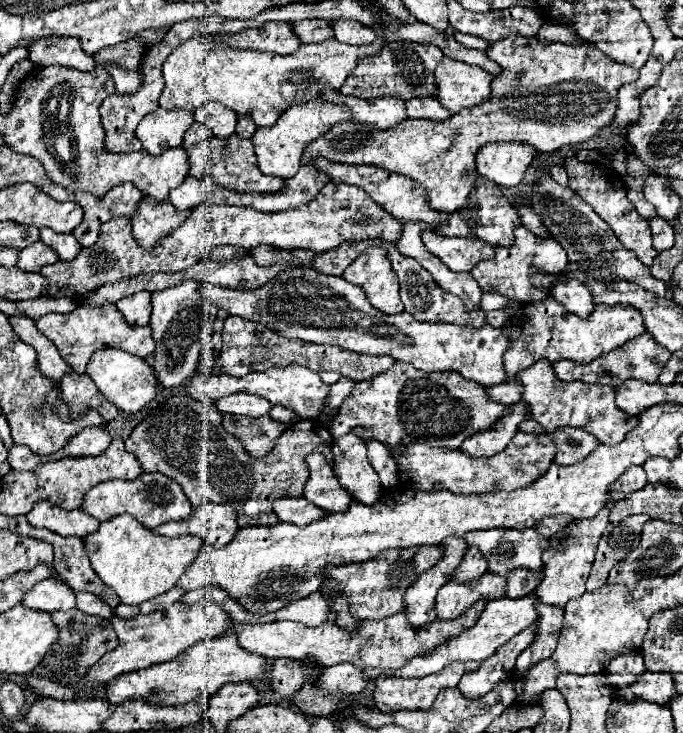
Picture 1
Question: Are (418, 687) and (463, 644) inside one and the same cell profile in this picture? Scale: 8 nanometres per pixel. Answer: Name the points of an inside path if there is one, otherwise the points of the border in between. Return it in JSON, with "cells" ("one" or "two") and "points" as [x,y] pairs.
{"cells":"two","points":[[374,684],[375,680],[382,675],[424,678],[429,674],[439,673],[447,664],[454,661],[477,661],[481,663]]}

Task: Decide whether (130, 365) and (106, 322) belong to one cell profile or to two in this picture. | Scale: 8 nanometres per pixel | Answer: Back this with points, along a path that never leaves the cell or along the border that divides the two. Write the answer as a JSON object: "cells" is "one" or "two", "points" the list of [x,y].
{"cells":"two","points":[[86,373],[86,367],[91,361],[91,356],[97,350],[104,347],[118,348],[145,359]]}

